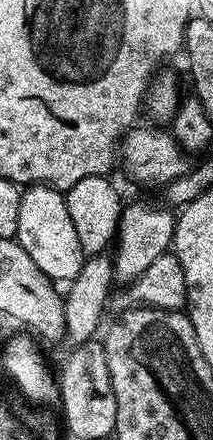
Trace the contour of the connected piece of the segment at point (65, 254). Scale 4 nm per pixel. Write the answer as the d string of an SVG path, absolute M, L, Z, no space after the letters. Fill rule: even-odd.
M29 185L22 190L16 240L27 251L31 260L35 261L35 265L52 281L75 278L87 258L79 245L75 225L71 225L71 213L67 213L65 196L53 187Z

